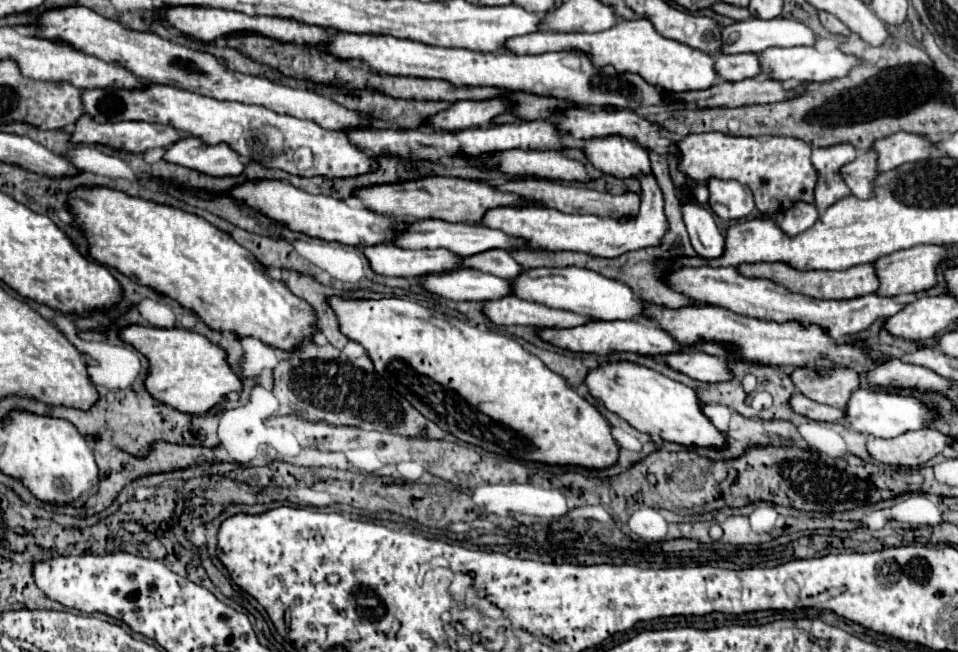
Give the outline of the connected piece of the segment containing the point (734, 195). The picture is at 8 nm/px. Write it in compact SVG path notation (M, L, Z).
M708 181L710 189L710 207L722 219L742 219L748 217L756 205L754 195L746 185L738 181Z

